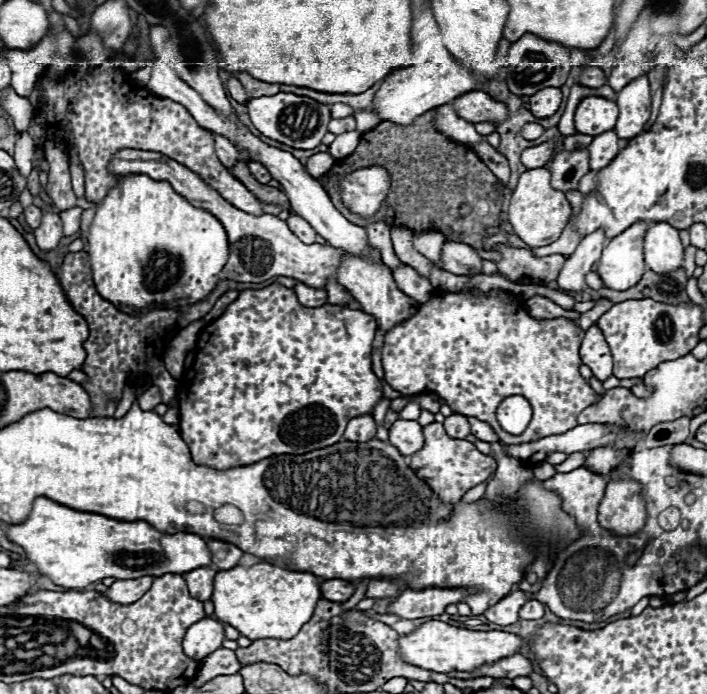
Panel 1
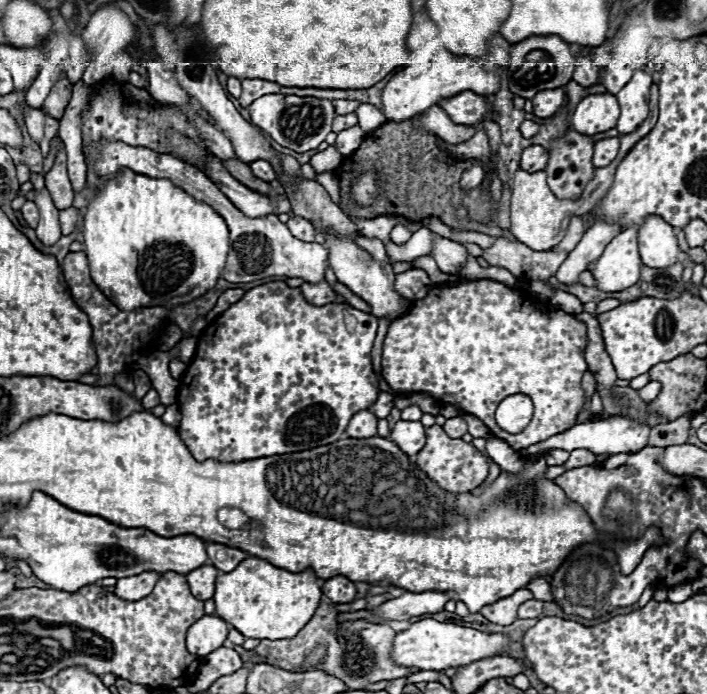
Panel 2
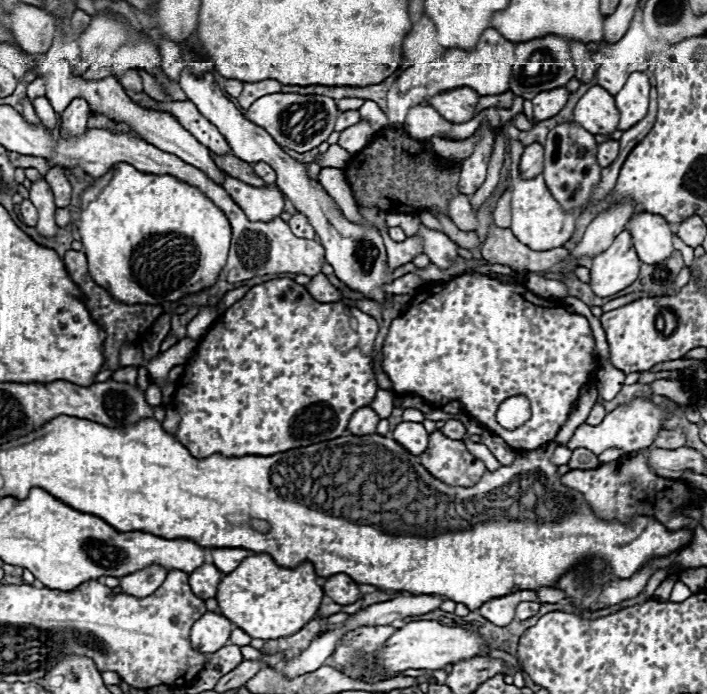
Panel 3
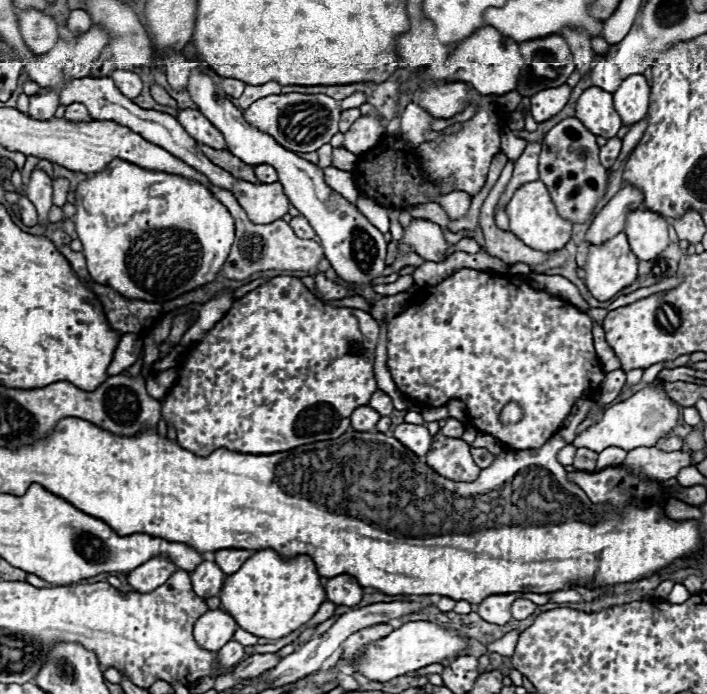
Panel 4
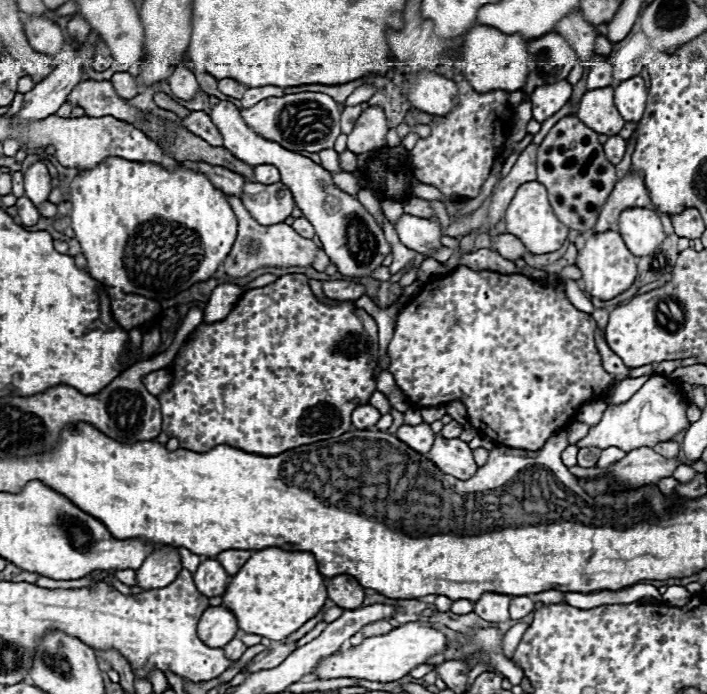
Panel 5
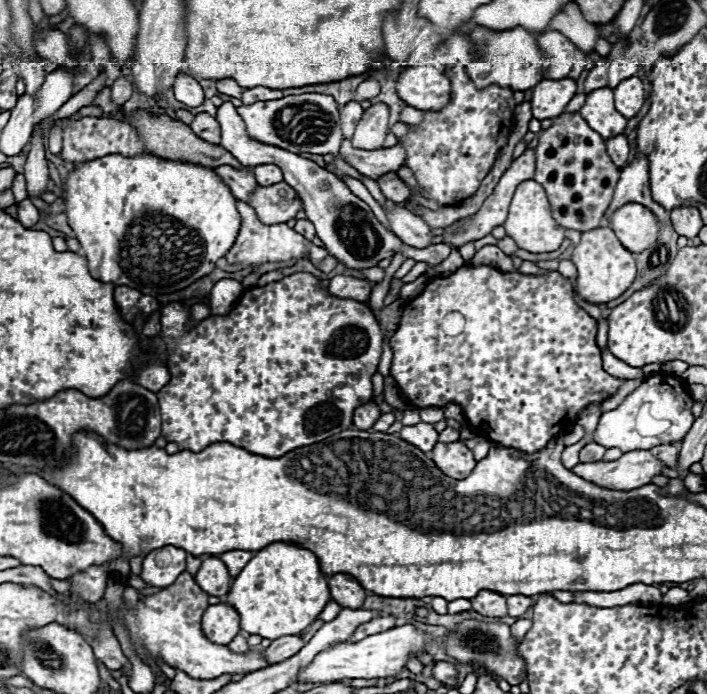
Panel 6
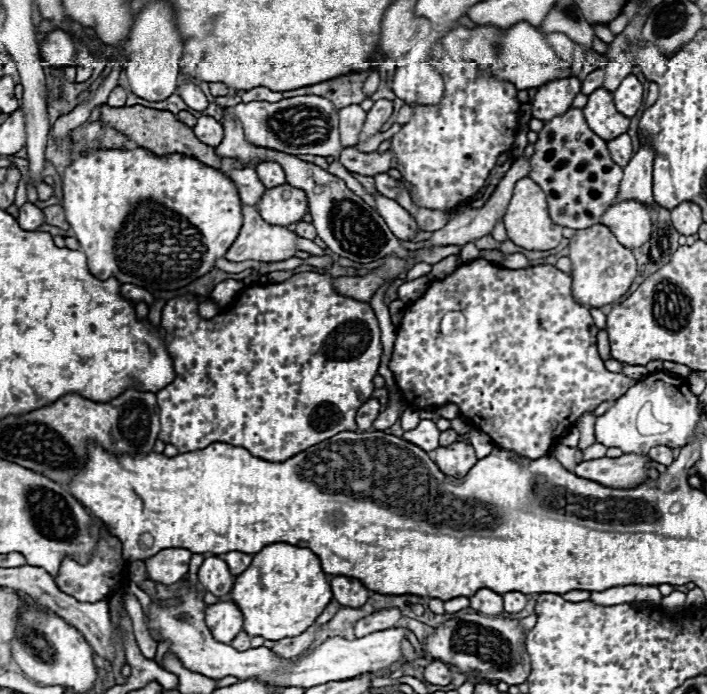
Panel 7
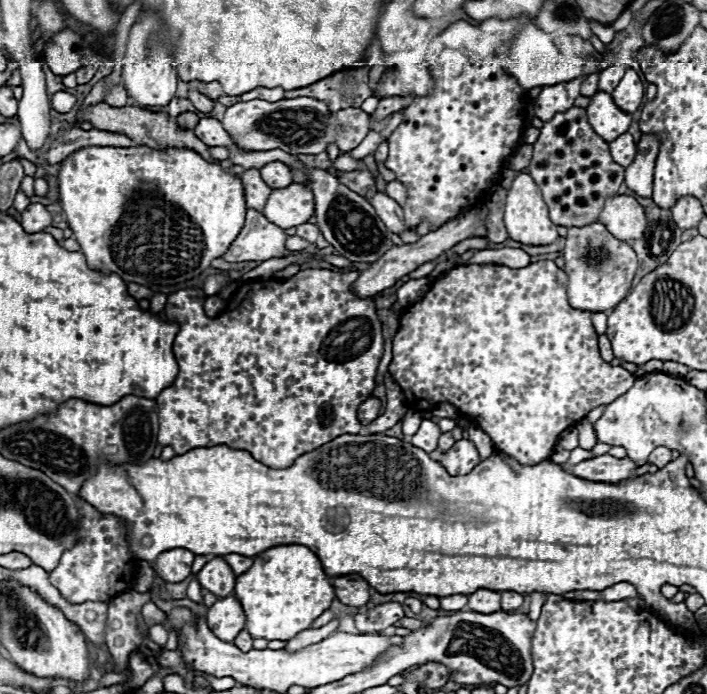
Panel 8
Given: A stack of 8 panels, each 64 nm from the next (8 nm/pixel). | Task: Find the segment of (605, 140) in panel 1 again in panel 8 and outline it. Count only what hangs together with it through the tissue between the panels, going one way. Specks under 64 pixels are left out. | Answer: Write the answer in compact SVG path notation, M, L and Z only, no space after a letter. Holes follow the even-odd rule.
M626 134L626 136L618 136L618 140L612 140L610 142L610 154L620 166L628 168L636 156L636 144L634 144L632 136Z

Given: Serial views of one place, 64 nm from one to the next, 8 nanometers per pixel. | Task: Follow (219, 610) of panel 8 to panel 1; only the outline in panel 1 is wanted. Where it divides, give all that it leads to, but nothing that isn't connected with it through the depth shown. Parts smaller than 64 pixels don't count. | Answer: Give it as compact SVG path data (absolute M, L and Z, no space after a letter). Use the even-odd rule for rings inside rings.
M206 616L188 628L182 644L186 656L202 660L202 656L208 656L210 652L214 652L214 648L220 648L222 640L224 640L224 624L216 618Z

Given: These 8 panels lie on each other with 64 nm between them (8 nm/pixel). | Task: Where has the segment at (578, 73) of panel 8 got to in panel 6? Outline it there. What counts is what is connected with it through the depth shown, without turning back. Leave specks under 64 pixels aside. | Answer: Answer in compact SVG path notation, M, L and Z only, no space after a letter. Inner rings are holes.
M476 26L470 36L476 44L480 58L468 62L466 72L480 88L488 84L498 84L498 86L510 86L514 90L528 90L528 88L534 88L540 80L544 80L550 66L550 58L540 50L538 34L522 26L516 26L514 30L504 30L504 32L494 32L494 30Z

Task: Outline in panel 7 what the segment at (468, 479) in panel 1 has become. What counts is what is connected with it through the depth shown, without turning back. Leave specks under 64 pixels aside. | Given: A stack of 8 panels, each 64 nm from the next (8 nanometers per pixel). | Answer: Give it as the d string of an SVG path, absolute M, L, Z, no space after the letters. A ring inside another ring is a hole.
M454 442L450 446L440 446L427 454L438 464L438 468L442 468L442 472L458 478L466 476L468 470L478 462L474 448L468 442Z

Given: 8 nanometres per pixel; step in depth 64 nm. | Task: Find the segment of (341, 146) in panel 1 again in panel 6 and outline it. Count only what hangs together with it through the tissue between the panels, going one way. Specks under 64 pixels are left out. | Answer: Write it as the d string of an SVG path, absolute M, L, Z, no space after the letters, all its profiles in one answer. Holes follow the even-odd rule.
M378 102L364 110L364 116L352 136L352 144L362 150L382 148L382 142L388 134L388 116L390 108L384 102Z

